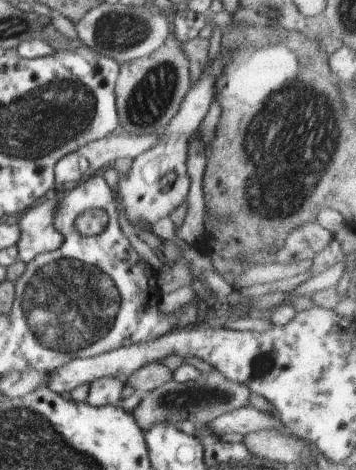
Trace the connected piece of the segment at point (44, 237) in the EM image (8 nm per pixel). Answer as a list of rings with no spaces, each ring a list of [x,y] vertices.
[[[57,188],[58,195],[22,213],[18,226],[22,235],[17,243],[19,260],[29,264],[38,254],[57,250],[62,236],[54,229],[54,212],[58,201],[69,188]]]

